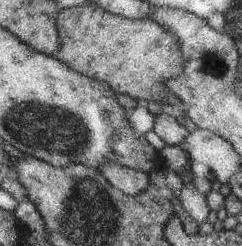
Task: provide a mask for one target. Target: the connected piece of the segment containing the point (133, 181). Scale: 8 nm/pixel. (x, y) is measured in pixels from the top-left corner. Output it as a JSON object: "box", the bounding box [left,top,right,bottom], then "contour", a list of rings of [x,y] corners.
{"box":[100,161,147,196],"contour":[[[105,161],[101,167],[103,169],[100,172],[107,178],[107,181],[126,196],[138,196],[147,188],[147,174],[142,171],[129,169],[115,161],[111,163]]]}

